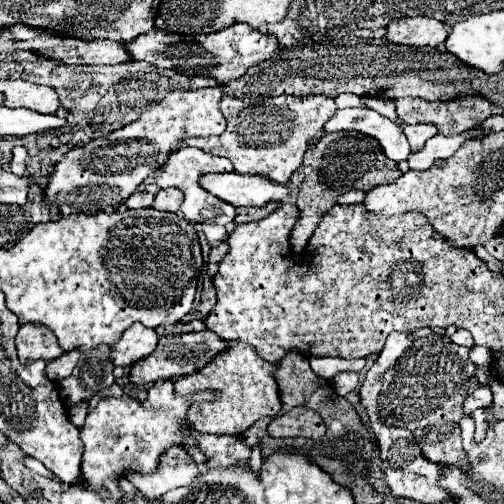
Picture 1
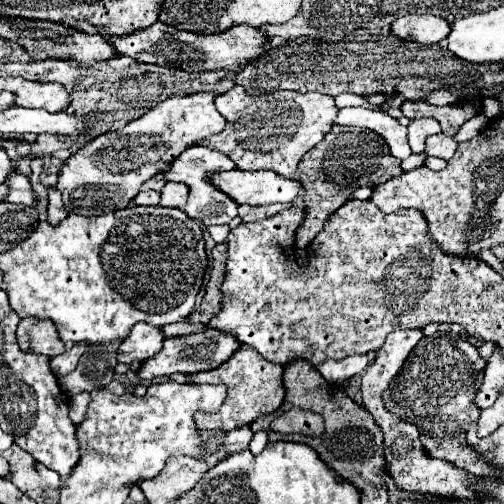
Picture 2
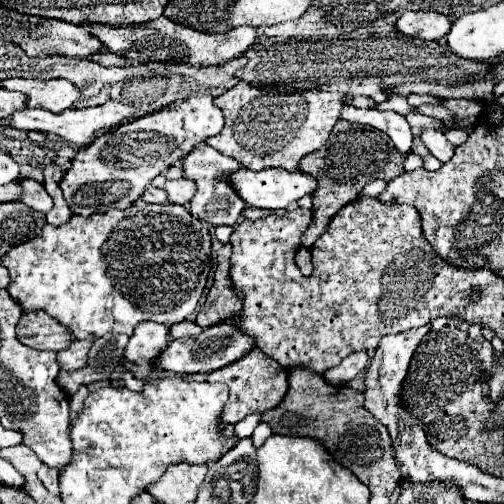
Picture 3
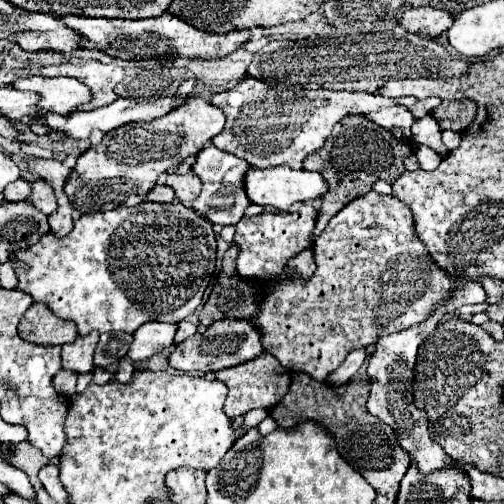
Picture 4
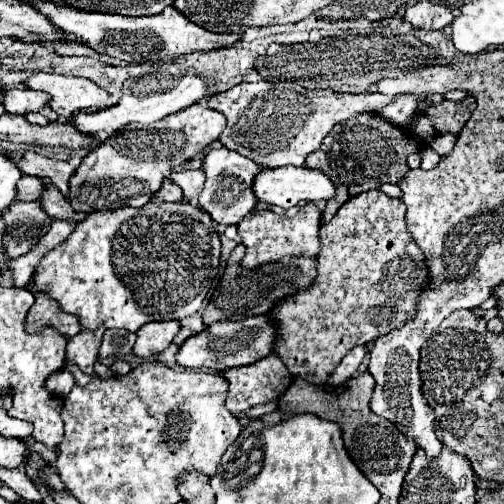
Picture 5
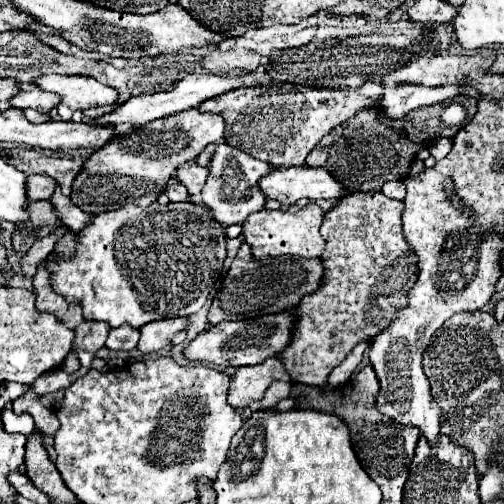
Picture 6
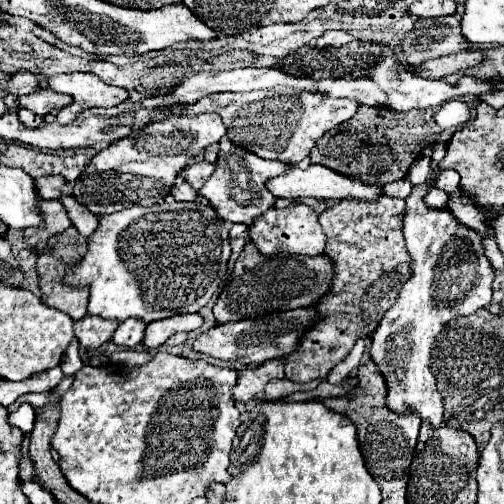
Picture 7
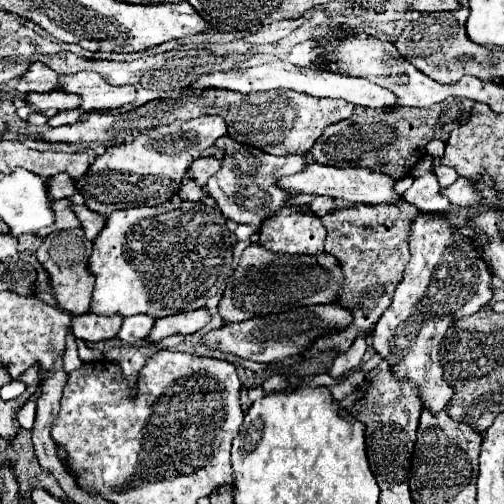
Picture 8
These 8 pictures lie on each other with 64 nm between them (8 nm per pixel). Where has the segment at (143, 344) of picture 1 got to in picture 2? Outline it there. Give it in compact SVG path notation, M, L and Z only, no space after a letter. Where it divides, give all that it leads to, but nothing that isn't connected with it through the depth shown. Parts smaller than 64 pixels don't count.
M134 324L130 334L122 340L118 348L118 362L124 364L134 364L142 362L156 352L160 352L160 344L164 342L164 336L160 328L150 326L150 324Z

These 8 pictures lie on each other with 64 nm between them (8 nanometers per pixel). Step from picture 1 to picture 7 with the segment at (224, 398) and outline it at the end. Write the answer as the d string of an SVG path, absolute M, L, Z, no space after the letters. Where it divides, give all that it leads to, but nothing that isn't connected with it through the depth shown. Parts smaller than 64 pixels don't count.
M268 360L260 366L242 368L238 372L238 380L232 390L232 400L234 402L258 400L264 394L264 386L274 378L286 378L284 366L280 360Z

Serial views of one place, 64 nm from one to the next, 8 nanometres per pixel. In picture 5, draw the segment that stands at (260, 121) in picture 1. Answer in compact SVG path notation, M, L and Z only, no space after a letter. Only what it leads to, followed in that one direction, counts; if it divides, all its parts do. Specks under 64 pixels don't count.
M256 80L256 82L240 82L238 86L214 94L208 98L208 106L222 112L228 120L224 128L224 148L234 150L250 160L254 160L262 168L278 168L278 166L304 166L304 160L310 152L318 150L326 134L334 128L334 124L348 120L354 114L360 112L380 112L384 106L394 102L396 97L384 96L384 94L344 94L344 92L334 92L334 90L306 90L296 82L266 82L266 80Z

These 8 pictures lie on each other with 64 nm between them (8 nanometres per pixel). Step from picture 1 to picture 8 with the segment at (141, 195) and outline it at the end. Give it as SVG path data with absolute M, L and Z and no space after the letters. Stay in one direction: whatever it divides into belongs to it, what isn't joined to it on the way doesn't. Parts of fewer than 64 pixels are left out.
M184 178L178 196L180 196L182 200L200 200L200 198L204 196L204 192L202 192L202 188L200 188L198 184L192 184L190 178Z

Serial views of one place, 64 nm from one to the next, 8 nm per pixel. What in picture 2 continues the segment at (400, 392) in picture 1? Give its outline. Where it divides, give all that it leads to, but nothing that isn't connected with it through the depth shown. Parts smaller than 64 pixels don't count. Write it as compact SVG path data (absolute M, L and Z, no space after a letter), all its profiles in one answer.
M438 332L434 336L424 336L418 342L418 346L412 350L412 356L404 360L404 368L400 368L400 372L396 372L392 380L388 380L388 388L384 388L384 408L392 412L394 408L398 408L396 412L400 414L402 420L418 426L422 446L432 458L448 460L450 464L456 464L456 468L462 468L476 476L482 476L484 472L488 472L488 466L482 464L482 460L476 456L476 452L472 452L472 448L466 446L464 436L466 436L468 422L478 420L480 416L480 410L472 400L478 390L476 382L482 376L484 368L486 368L486 360L478 356L478 350L474 344L464 342L462 338L456 338L456 334L452 332Z

